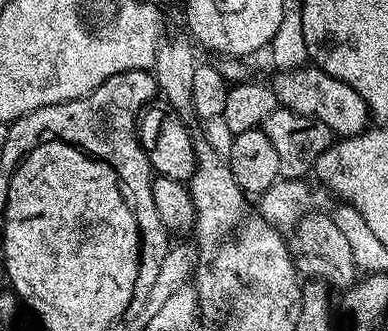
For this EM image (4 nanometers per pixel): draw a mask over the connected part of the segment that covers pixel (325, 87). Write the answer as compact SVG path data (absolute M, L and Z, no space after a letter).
M307 64L298 70L283 69L272 79L272 85L279 103L285 109L312 116L320 120L320 124L328 124L328 128L339 139L355 138L357 134L366 133L371 125L372 115L364 99L348 84L328 76L328 72L313 64Z

